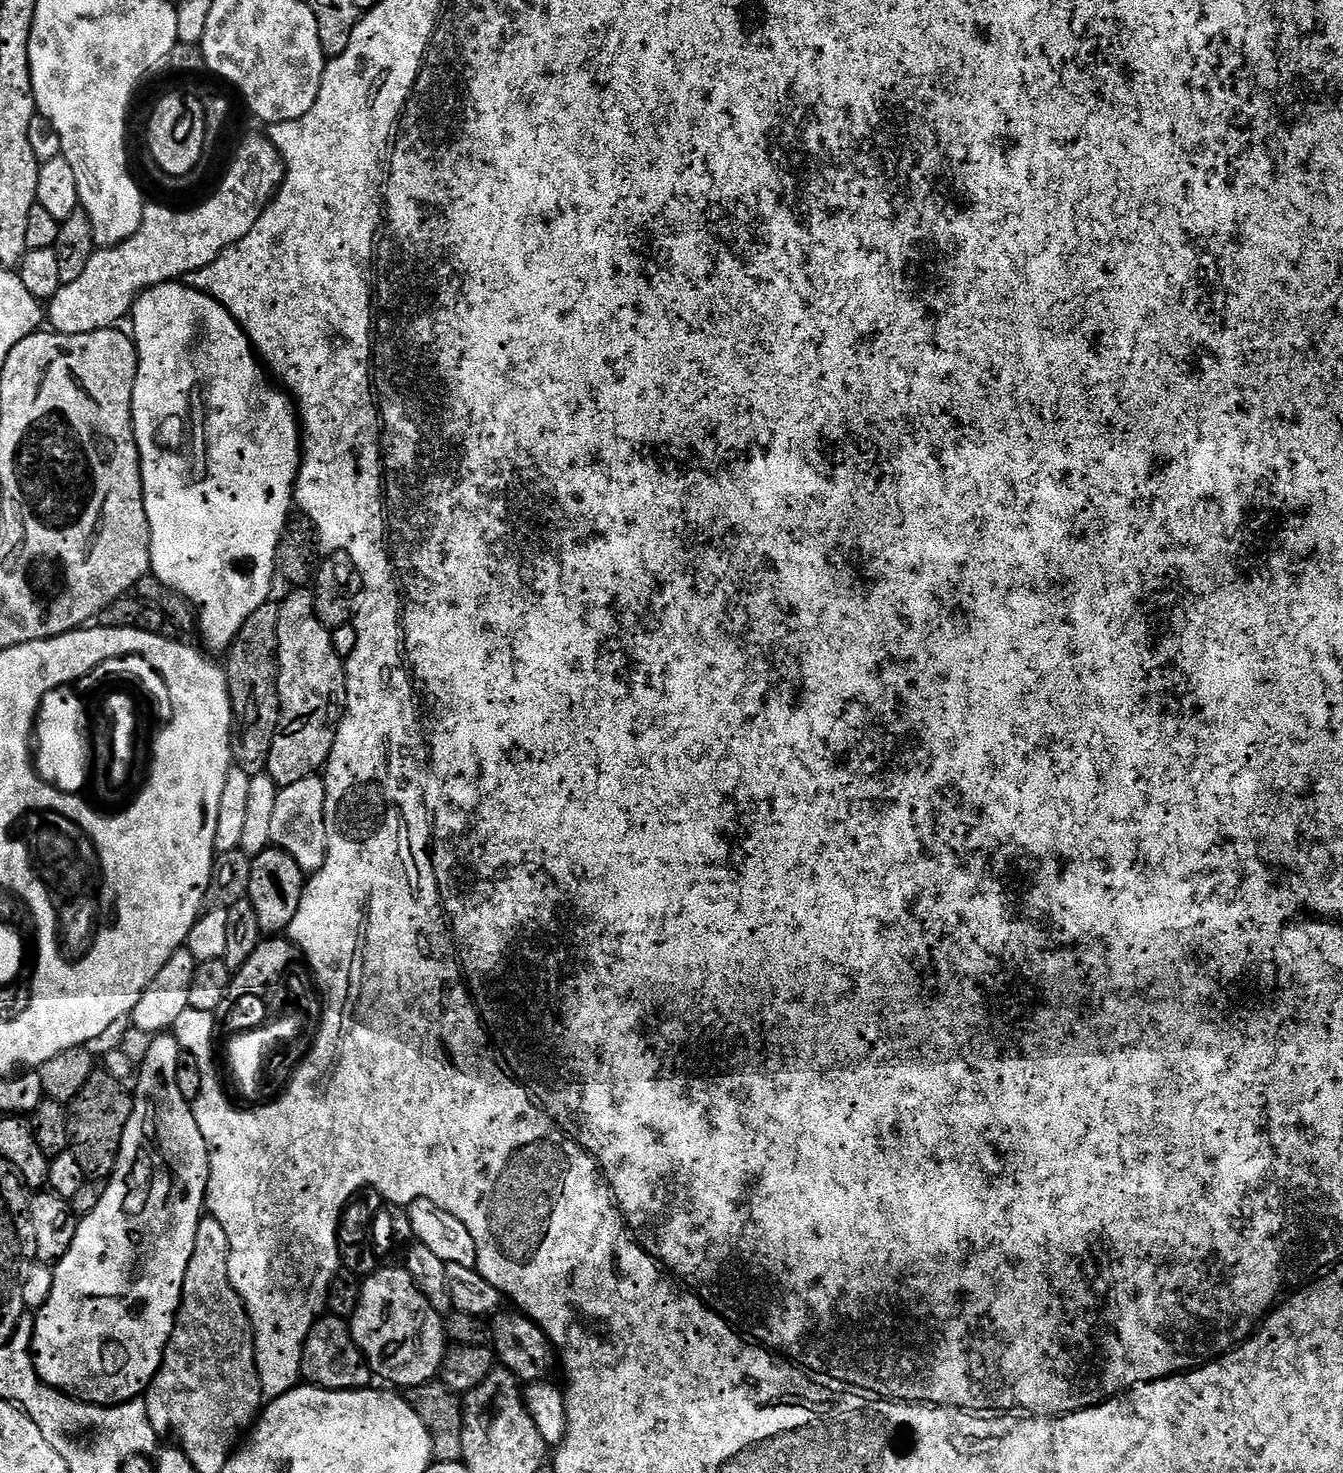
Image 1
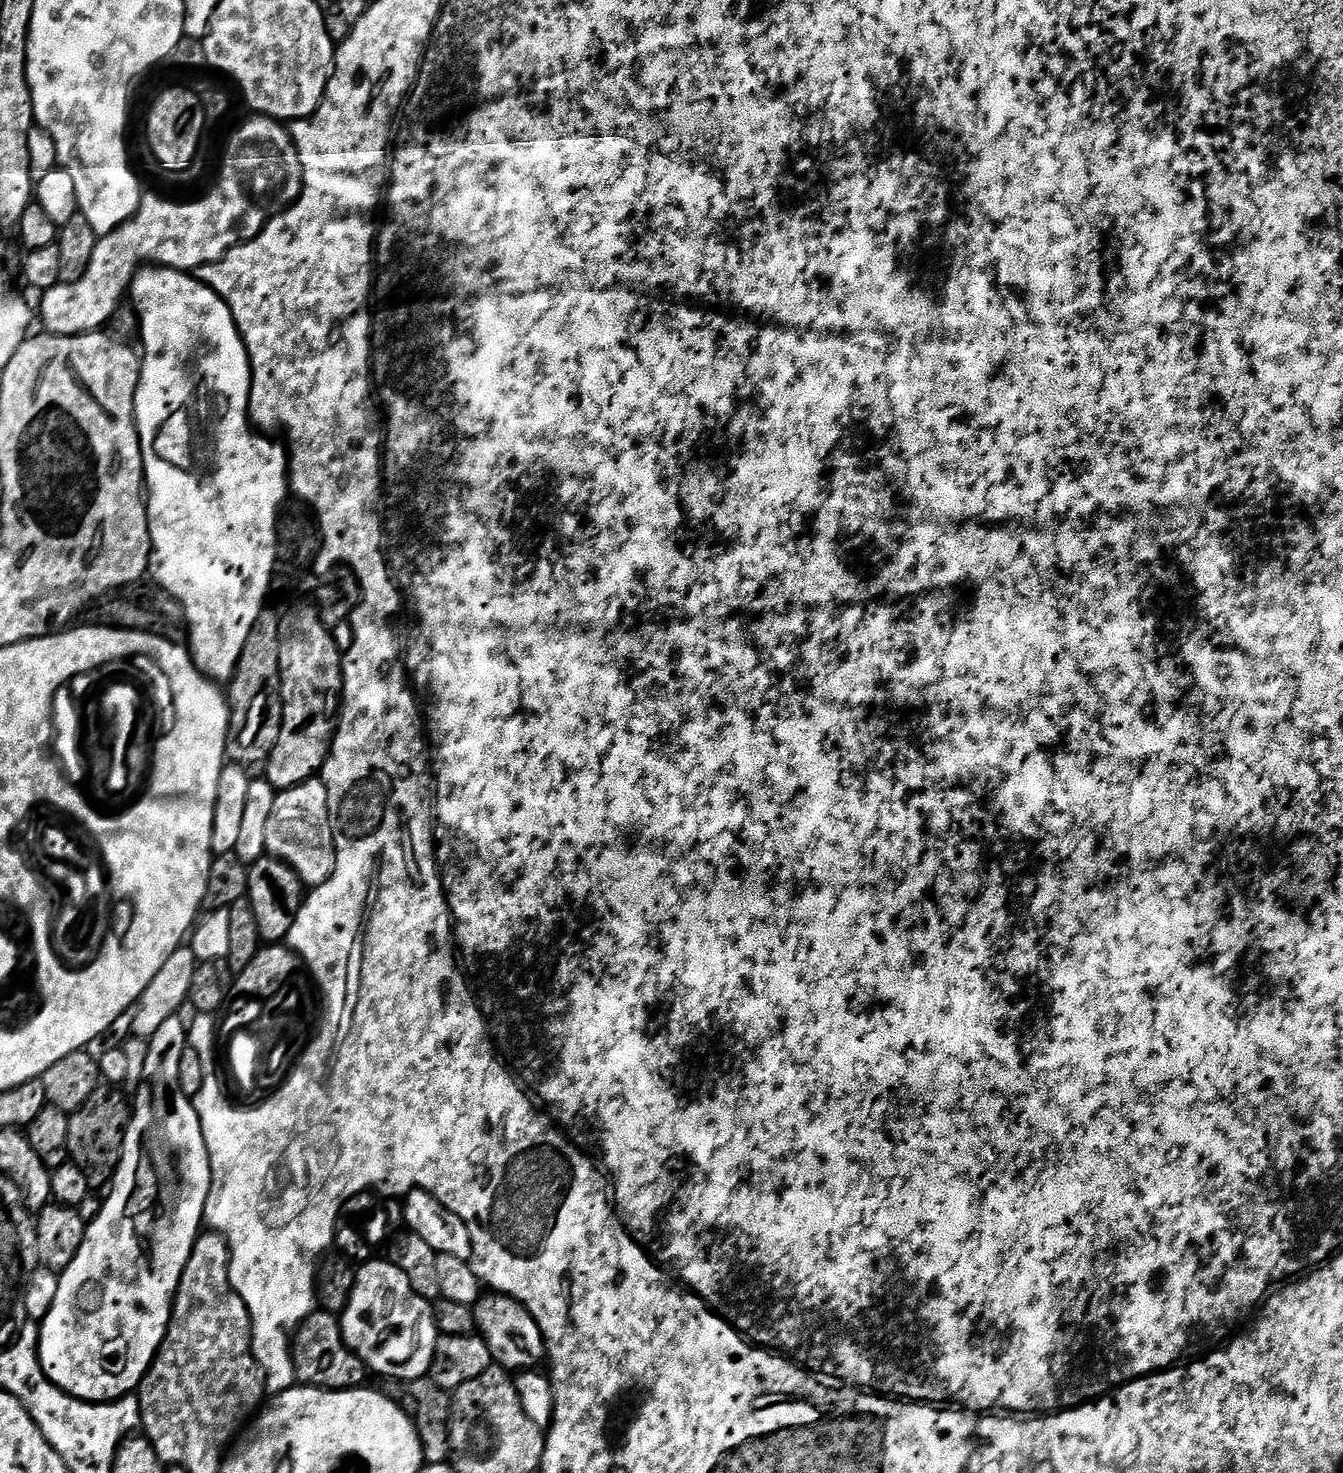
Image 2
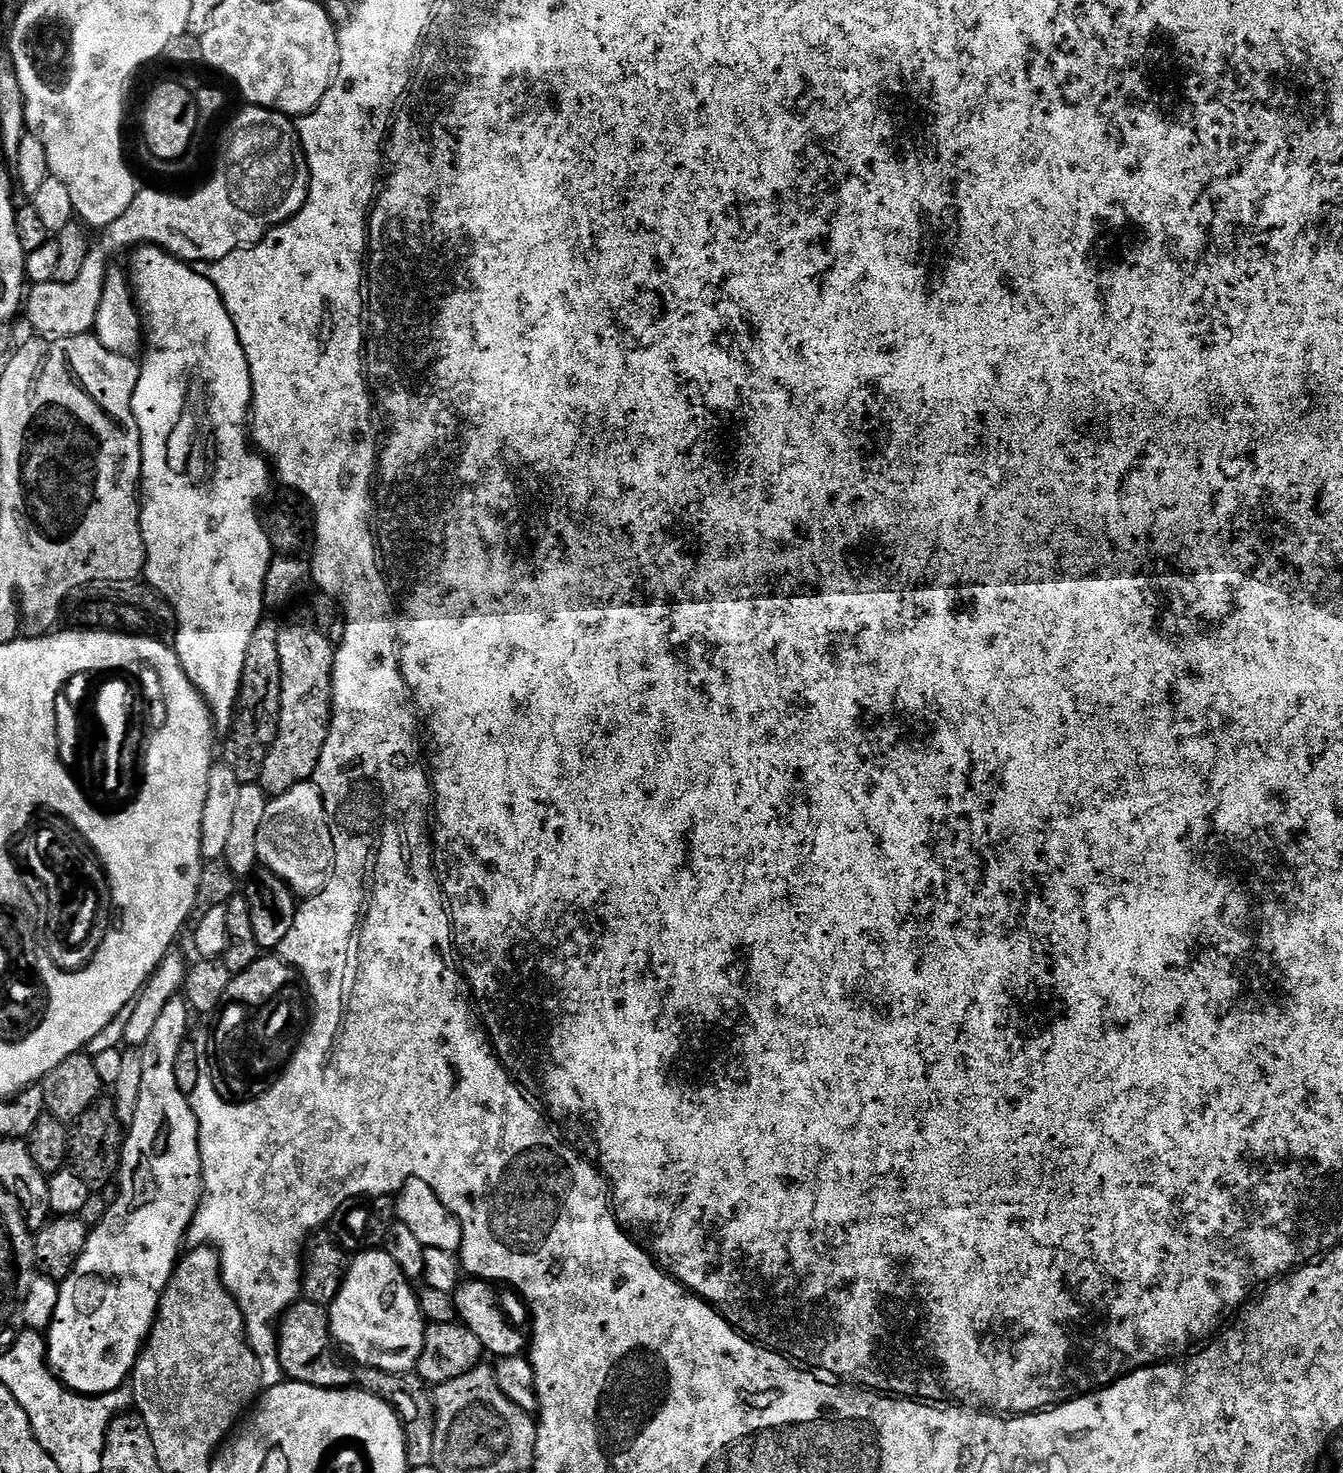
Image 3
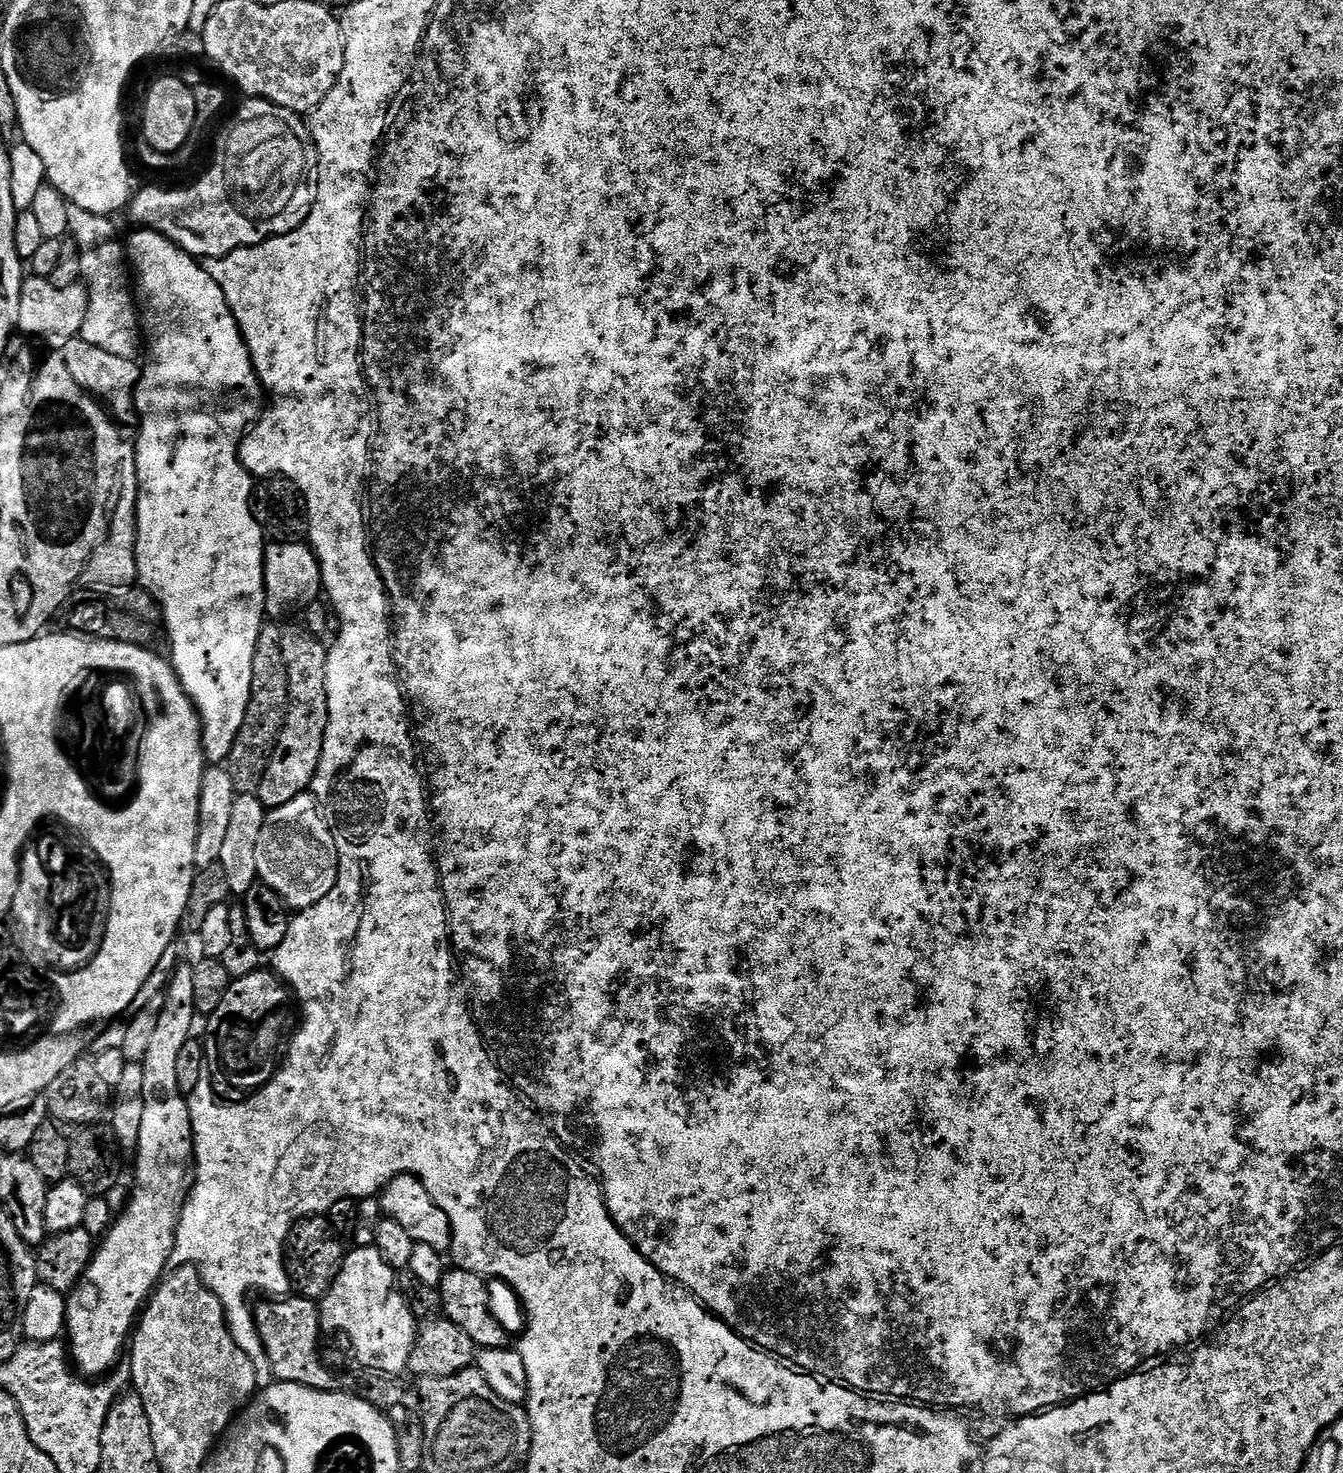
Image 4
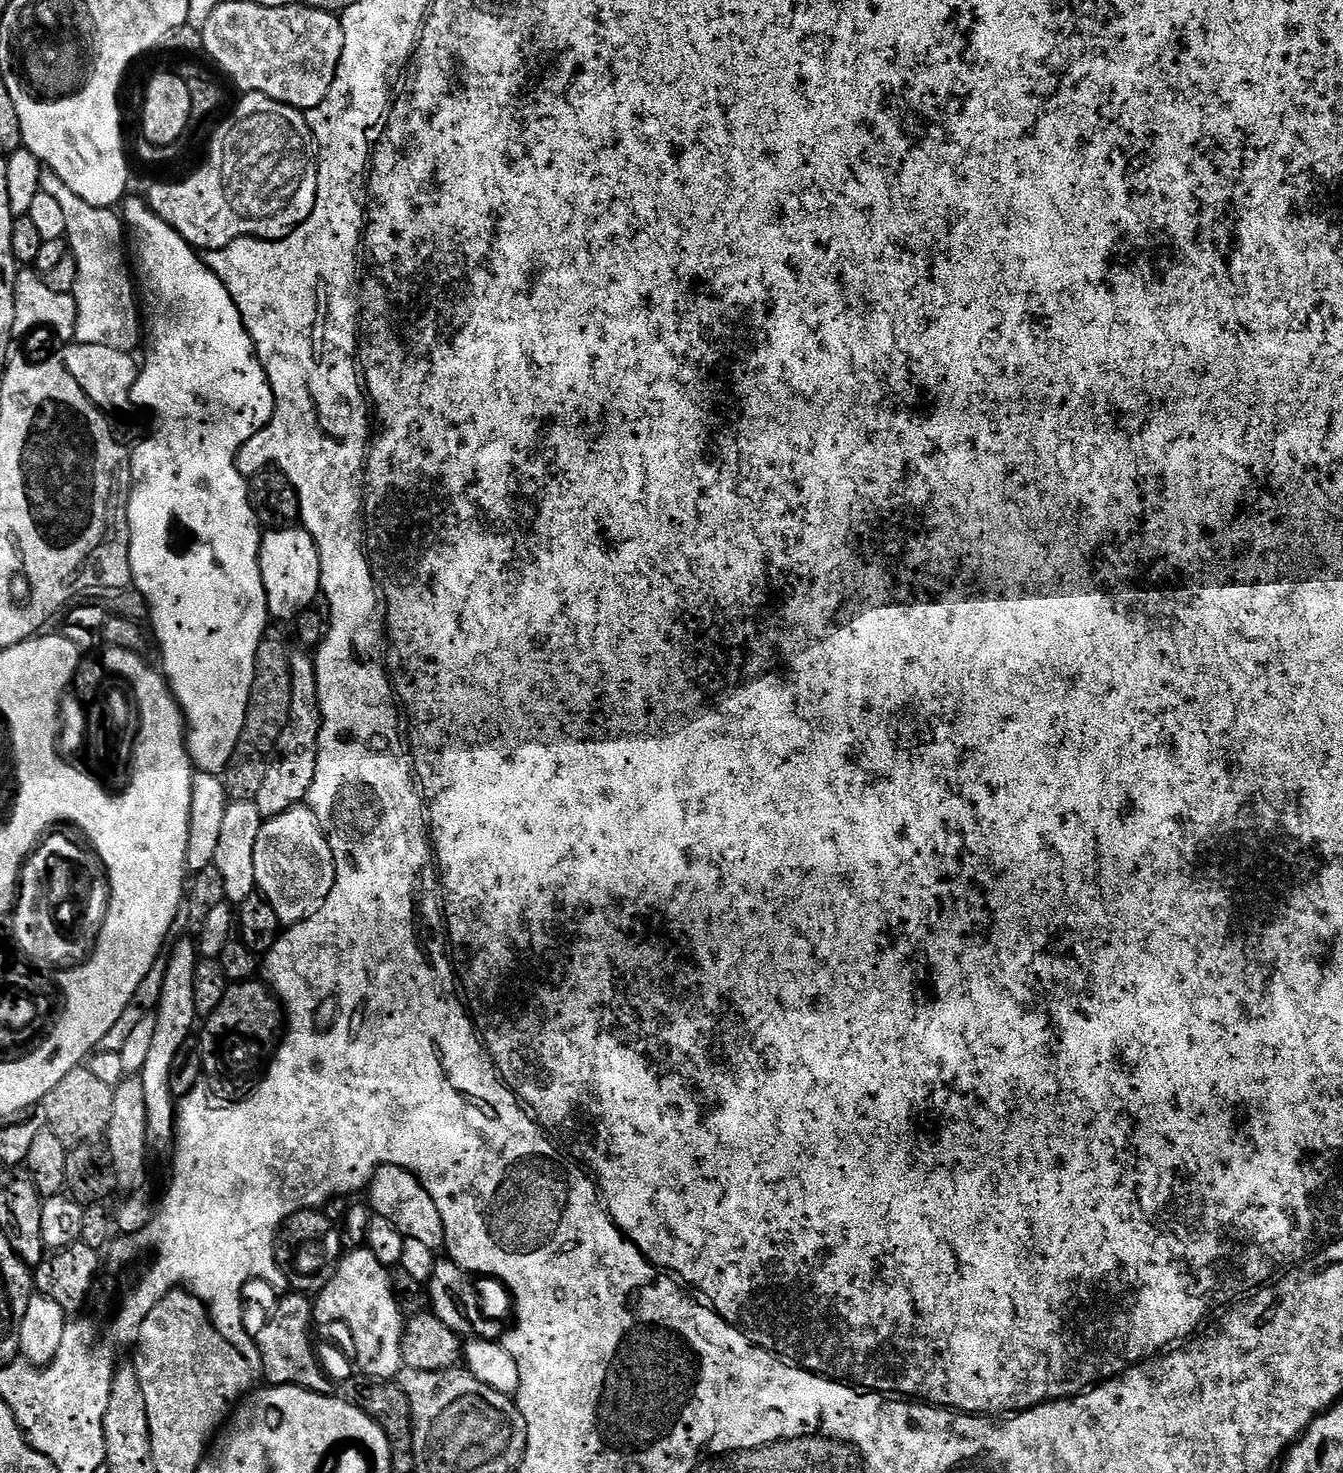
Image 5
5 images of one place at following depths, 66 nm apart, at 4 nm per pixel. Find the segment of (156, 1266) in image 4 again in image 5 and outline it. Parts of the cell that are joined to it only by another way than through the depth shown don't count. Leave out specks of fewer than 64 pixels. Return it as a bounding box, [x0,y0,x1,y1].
[138,938,198,1145]

